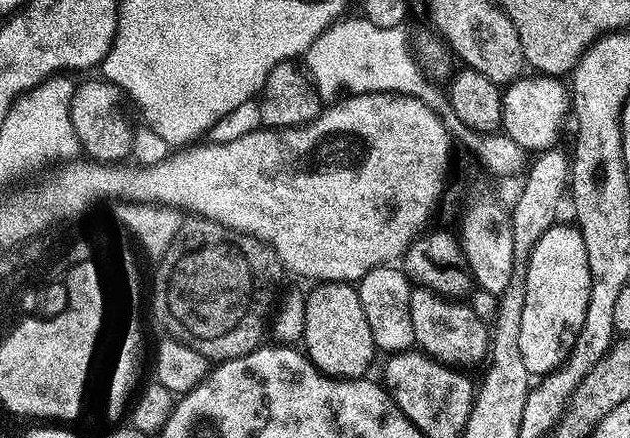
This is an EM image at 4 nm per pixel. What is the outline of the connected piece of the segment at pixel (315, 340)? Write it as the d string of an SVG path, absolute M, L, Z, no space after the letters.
M325 281L312 289L307 293L302 339L307 358L330 377L363 377L377 350L358 288L346 281Z

